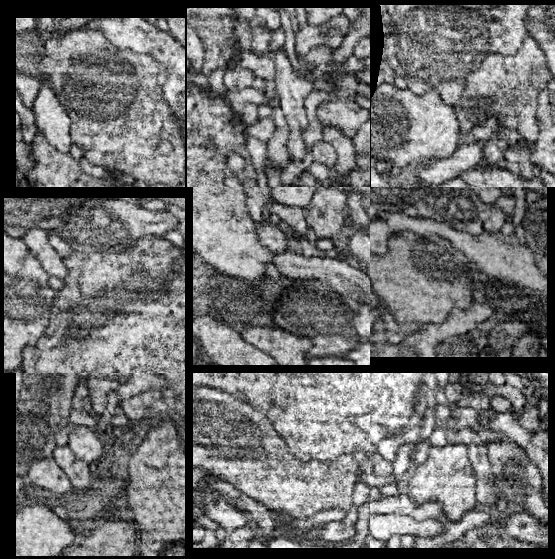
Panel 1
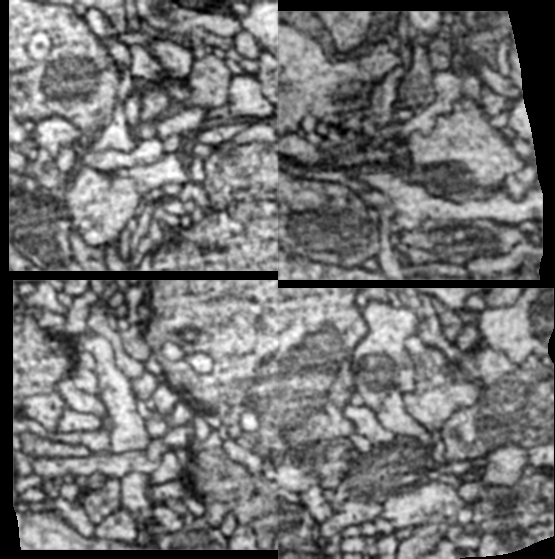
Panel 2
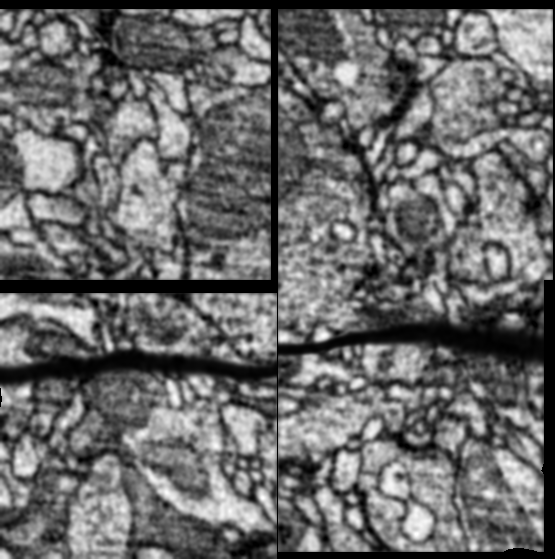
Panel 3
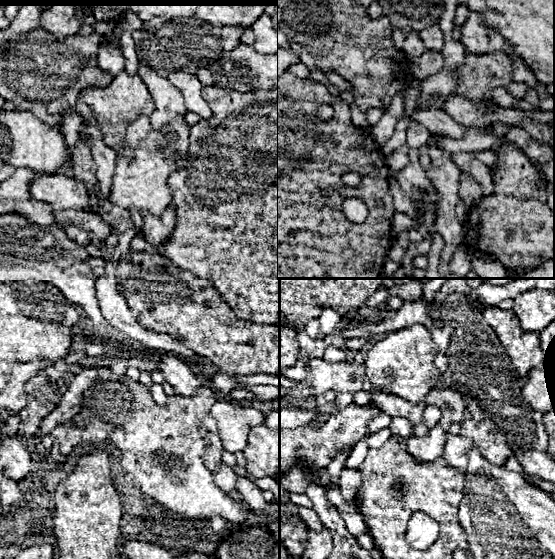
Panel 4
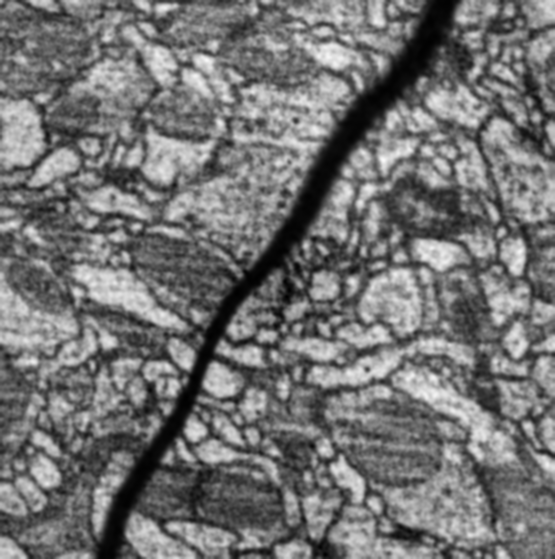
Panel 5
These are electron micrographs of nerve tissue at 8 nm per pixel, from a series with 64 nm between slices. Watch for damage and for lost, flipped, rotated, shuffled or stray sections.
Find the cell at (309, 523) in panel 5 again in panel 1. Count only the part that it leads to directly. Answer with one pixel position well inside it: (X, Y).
(349, 283)

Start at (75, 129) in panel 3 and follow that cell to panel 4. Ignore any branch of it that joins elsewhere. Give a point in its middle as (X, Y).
(72, 124)

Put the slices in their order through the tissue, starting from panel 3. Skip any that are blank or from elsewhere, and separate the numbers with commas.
3, 4, 2, 1, 5

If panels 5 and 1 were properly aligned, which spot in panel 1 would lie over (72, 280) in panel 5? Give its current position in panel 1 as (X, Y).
(466, 253)

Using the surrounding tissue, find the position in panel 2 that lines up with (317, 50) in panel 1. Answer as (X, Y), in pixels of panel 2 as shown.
(114, 476)

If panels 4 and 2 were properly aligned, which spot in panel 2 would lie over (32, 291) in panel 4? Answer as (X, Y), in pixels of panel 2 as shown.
(455, 189)

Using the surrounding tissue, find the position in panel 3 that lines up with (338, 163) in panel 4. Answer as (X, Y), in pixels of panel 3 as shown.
(327, 183)

